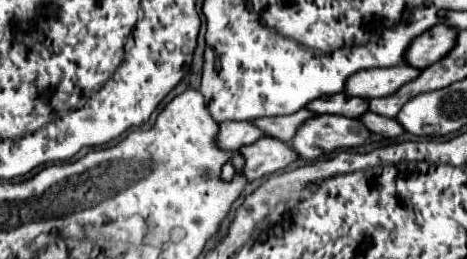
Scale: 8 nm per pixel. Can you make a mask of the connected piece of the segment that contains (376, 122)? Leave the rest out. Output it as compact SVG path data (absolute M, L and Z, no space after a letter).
M368 111L368 115L362 115L362 119L358 119L358 121L362 121L368 127L368 131L378 133L382 137L398 137L400 133L404 133L404 129L398 127L396 119L388 119L388 117L370 113L370 111Z

